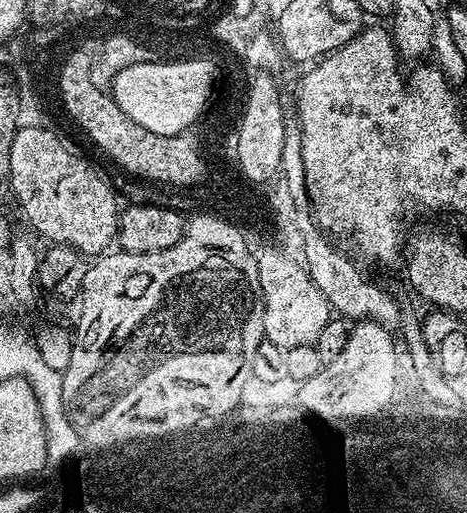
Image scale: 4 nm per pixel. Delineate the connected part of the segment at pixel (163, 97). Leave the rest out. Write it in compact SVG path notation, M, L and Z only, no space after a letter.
M140 65L121 69L109 88L115 104L141 129L162 135L182 135L191 122L198 120L204 104L205 87L209 82L211 67L205 65L181 65L174 68L160 68Z

